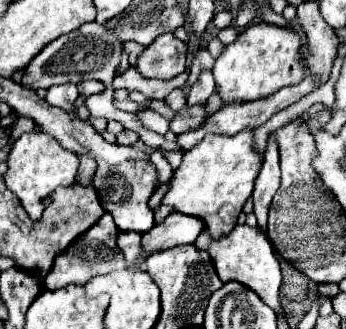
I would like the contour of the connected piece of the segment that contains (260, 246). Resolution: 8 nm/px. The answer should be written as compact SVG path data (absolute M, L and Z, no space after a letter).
M237 225L229 235L221 237L221 239L211 239L209 233L203 231L197 237L195 247L199 251L207 251L211 255L215 271L223 283L239 281L241 285L253 289L271 309L275 309L275 311L281 309L281 303L279 303L279 287L281 287L279 261L275 257L275 251L273 251L267 235L263 235L259 229L249 227L249 225Z

